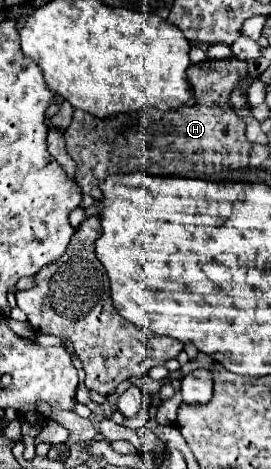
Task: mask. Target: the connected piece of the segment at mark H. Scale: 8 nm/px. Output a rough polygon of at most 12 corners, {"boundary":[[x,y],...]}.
{"boundary":[[244,60],[188,68],[196,104],[64,132],[84,194],[112,174],[212,176],[252,144],[230,94]]}

